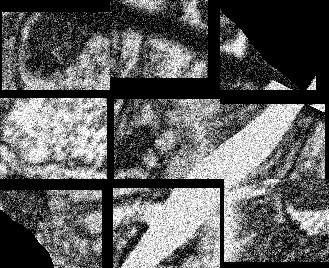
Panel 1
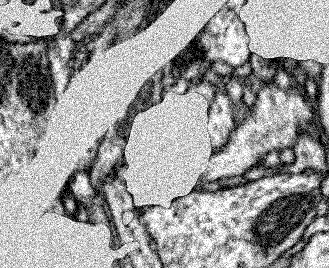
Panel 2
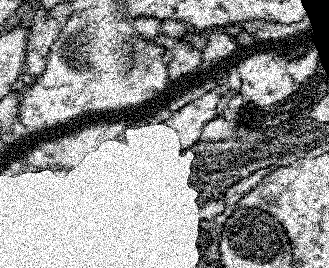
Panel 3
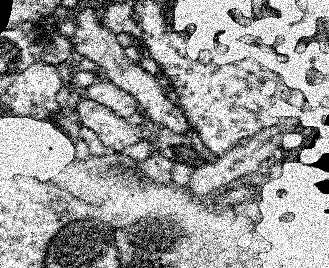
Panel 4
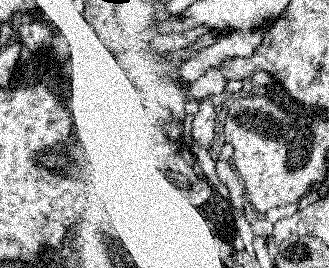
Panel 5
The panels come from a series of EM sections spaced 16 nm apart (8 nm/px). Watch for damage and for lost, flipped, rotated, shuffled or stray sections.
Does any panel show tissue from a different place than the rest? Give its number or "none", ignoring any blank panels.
5

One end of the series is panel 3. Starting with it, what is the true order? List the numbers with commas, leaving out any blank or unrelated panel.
3, 1, 2, 4

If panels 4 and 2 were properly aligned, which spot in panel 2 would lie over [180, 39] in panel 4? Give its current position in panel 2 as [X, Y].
[267, 201]

